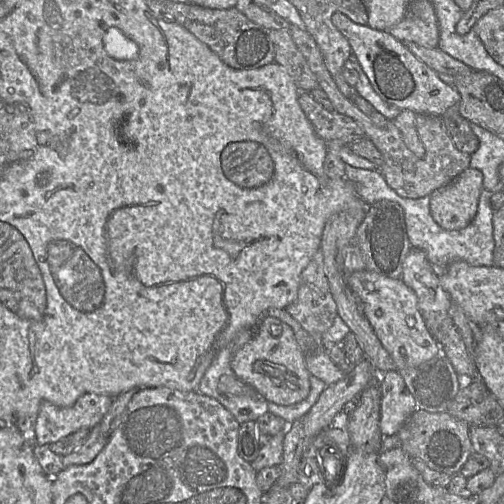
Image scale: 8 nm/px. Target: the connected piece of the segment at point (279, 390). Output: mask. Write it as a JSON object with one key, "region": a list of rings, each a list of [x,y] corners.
{"region":[[[275,317],[260,319],[252,339],[234,354],[231,368],[239,380],[278,405],[297,404],[310,393],[310,373],[305,365],[305,355],[292,329]]]}

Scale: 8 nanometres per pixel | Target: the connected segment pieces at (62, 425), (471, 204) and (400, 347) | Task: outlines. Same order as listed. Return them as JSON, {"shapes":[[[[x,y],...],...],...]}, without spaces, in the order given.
{"shapes":[[[[86,393],[68,407],[43,401],[33,424],[36,447],[49,447],[81,429],[91,430],[102,421],[113,400],[109,395]]],[[[467,168],[454,180],[430,194],[430,213],[445,230],[465,228],[474,218],[481,190],[483,174]]],[[[362,270],[347,275],[346,283],[360,300],[374,333],[399,369],[417,367],[441,354],[441,347],[427,329],[418,309],[416,294],[401,278],[392,279]]]]}

